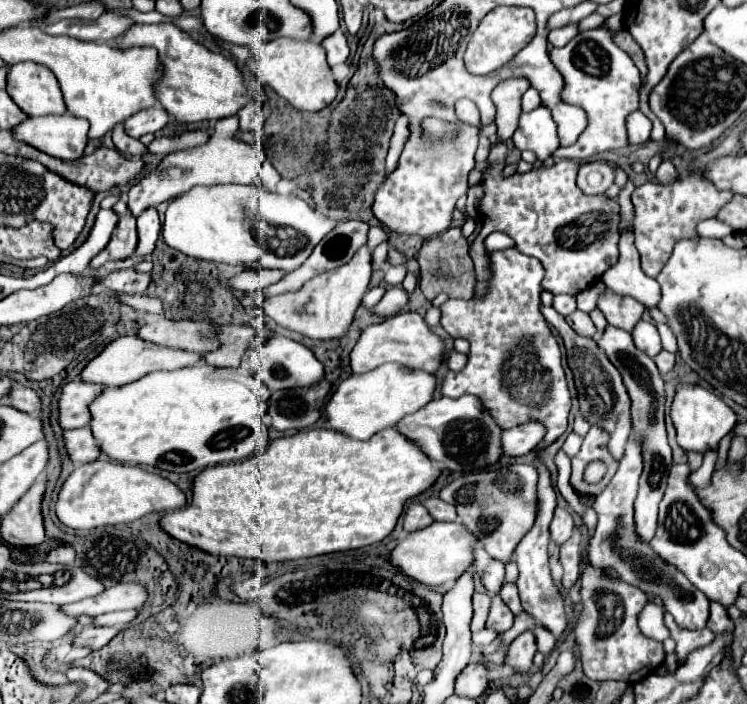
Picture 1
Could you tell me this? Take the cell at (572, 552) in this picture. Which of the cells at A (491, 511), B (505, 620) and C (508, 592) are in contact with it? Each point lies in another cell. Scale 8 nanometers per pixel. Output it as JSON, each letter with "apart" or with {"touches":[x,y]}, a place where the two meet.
{"A":"apart","B":"apart","C":"apart"}

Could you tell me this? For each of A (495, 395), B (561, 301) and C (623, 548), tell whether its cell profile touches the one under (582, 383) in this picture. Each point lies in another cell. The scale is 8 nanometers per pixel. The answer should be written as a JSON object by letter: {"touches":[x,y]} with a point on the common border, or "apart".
{"A":{"touches":[545,319]},"B":{"touches":[557,311]},"C":{"touches":[625,445]}}

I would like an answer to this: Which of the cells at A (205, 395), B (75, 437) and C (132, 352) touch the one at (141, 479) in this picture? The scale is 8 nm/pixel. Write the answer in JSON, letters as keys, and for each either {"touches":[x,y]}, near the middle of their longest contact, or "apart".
{"A":{"touches":[124,462]},"B":{"touches":[89,461]},"C":"apart"}

